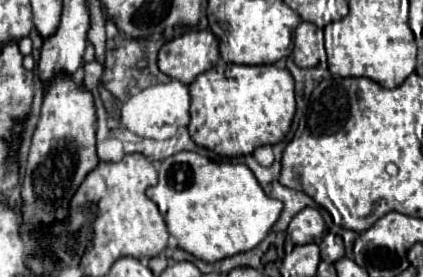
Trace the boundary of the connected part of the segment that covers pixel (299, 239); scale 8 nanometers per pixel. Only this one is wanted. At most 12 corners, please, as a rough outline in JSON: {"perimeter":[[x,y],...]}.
{"perimeter":[[307,207],[291,219],[295,245],[319,243],[325,221]]}

